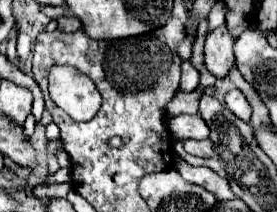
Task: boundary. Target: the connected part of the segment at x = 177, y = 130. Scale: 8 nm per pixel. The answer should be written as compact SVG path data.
M183 114L183 116L171 118L169 120L169 130L173 130L173 136L179 138L179 140L209 138L209 128L207 128L207 124L203 122L203 118L199 114L195 114L195 116Z

